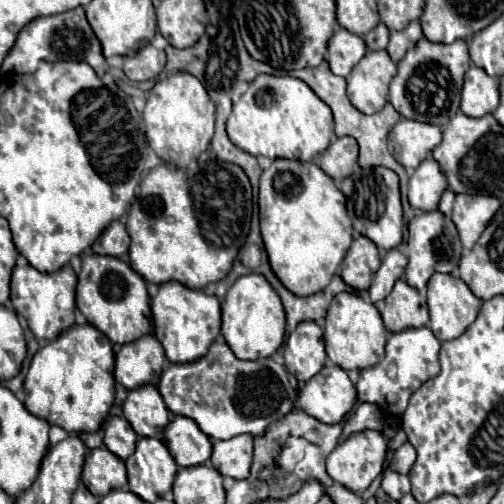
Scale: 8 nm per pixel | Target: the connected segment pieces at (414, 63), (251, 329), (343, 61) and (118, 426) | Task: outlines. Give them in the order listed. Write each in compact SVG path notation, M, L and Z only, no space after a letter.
M422 38L398 62L398 72L390 82L388 102L404 118L434 126L446 126L460 110L460 92L468 68L470 54L464 40L456 40L452 44L434 44Z
M260 274L238 278L222 302L222 336L238 360L258 360L272 356L284 342L284 312L278 294Z
M340 28L328 42L326 62L336 76L348 76L350 70L360 62L366 54L366 44L360 36L350 34L348 30Z
M112 416L104 426L104 446L126 460L136 446L136 432L130 428L128 420L124 416Z

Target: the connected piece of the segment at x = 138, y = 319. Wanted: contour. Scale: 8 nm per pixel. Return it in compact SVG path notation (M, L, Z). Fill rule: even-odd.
M98 254L82 256L82 270L78 274L76 286L76 306L88 324L106 334L112 344L134 342L140 336L152 332L152 312L146 280L142 280L142 276L138 276L126 262L118 258Z

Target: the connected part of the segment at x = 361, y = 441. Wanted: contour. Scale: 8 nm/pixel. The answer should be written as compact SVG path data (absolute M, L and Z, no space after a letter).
M360 432L350 436L346 442L338 444L332 454L326 460L326 468L328 474L334 482L346 486L348 490L360 494L364 490L368 490L368 486L372 484L372 480L382 472L382 464L386 458L386 438L380 432Z

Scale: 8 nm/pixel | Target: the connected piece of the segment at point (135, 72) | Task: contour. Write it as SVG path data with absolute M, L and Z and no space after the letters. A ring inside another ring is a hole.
M154 46L142 48L138 54L124 58L124 74L130 80L154 80L166 66L164 50L156 50Z

